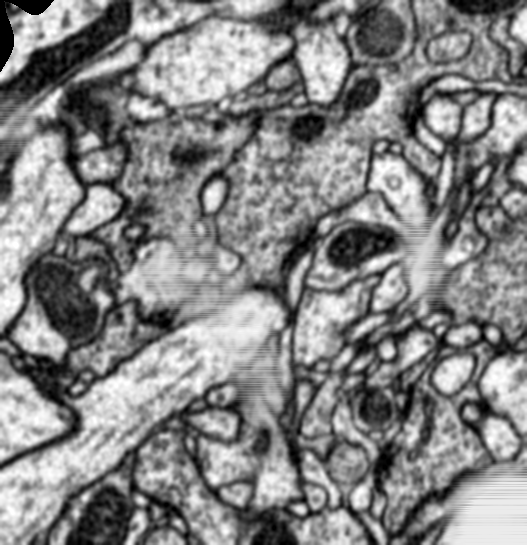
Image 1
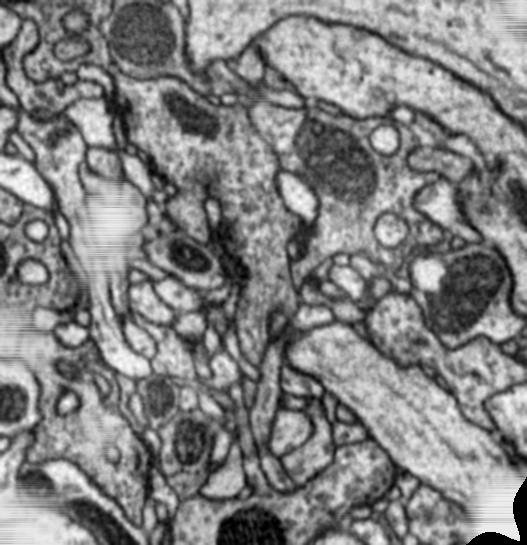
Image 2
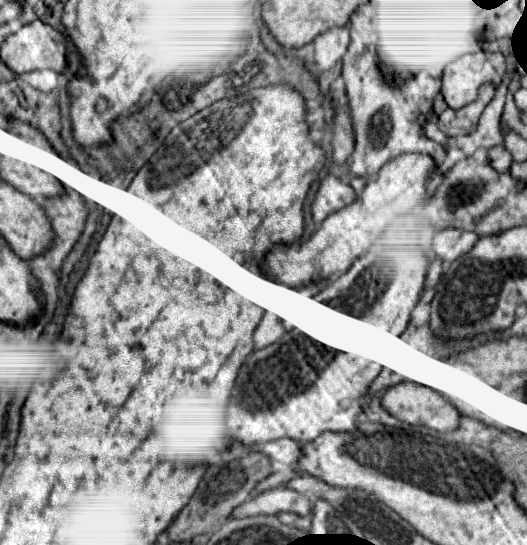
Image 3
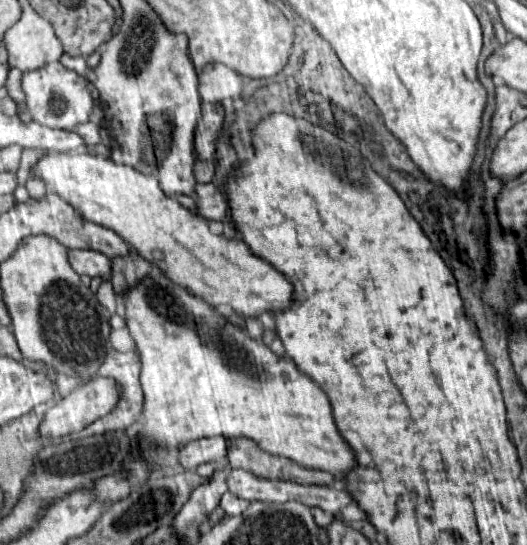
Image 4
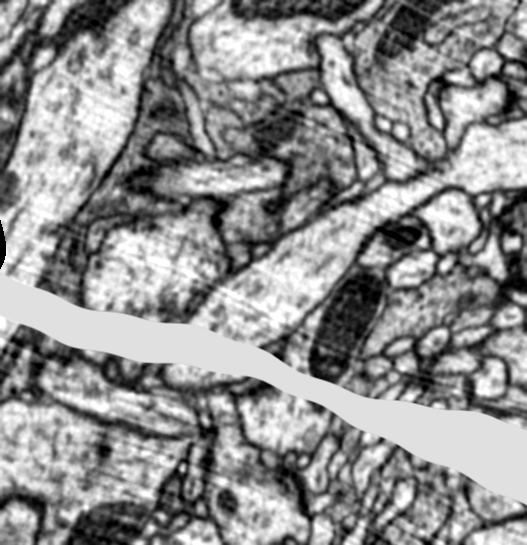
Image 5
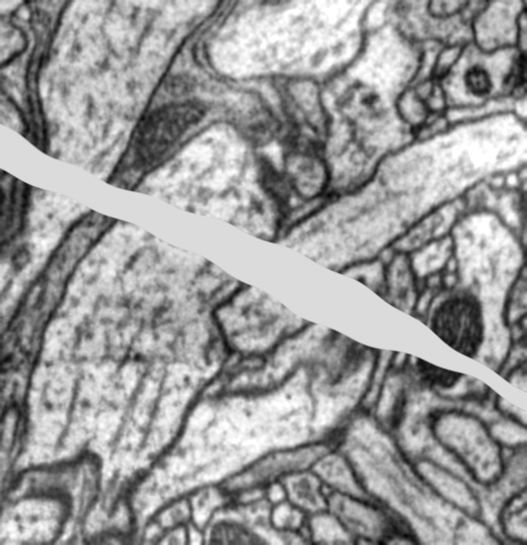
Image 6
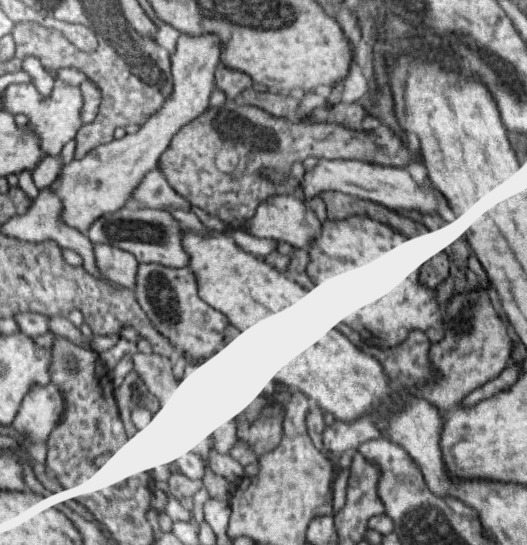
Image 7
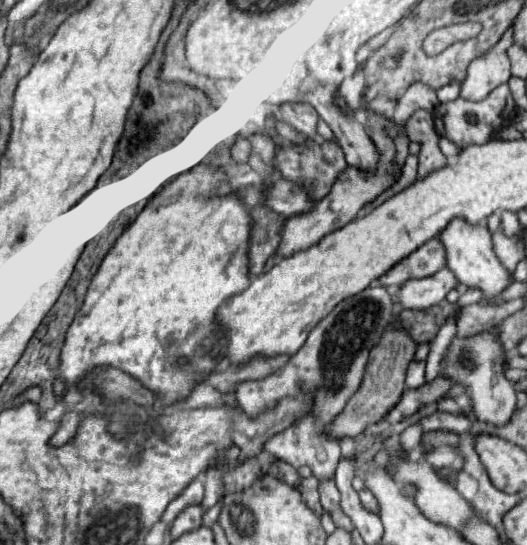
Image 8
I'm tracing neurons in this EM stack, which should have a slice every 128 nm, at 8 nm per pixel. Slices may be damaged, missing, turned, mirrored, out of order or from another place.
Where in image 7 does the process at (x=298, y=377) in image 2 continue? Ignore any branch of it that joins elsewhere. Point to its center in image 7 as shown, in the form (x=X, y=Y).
(x=314, y=421)

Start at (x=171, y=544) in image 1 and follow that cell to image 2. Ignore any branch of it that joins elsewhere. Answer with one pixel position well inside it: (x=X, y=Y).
(x=370, y=532)

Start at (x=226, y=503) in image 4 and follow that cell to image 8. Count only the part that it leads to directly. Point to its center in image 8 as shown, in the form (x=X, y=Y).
(x=309, y=488)

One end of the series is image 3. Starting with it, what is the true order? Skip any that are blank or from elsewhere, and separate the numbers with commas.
3, 4, 6, 8, 5, 7, 1, 2

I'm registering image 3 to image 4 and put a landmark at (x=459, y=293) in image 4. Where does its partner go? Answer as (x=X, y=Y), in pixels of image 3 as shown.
(x=61, y=304)

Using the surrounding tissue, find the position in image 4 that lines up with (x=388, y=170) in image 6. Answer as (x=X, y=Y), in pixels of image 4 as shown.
(x=148, y=189)

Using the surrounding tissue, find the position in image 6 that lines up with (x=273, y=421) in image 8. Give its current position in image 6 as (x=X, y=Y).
(x=255, y=434)

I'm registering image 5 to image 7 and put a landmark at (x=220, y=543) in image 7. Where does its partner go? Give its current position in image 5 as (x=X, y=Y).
(x=314, y=535)

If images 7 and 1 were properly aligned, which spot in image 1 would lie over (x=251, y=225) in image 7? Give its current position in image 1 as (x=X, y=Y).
(x=266, y=239)

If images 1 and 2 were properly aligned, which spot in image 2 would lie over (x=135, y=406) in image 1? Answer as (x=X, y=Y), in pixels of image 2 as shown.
(x=391, y=406)

